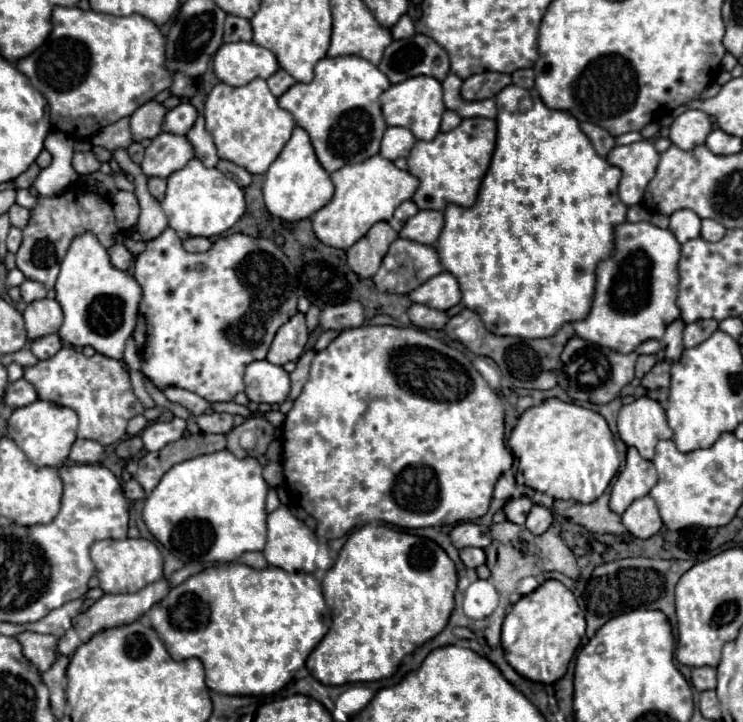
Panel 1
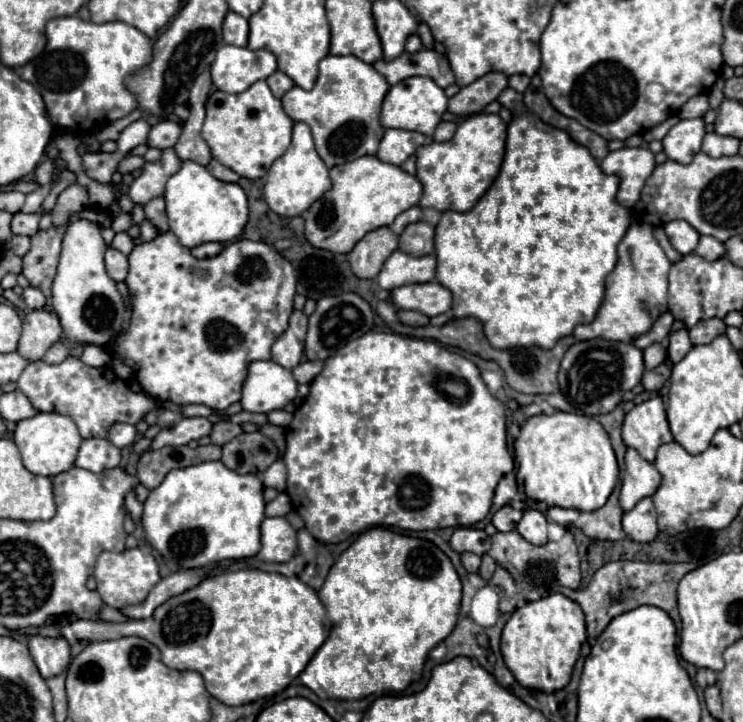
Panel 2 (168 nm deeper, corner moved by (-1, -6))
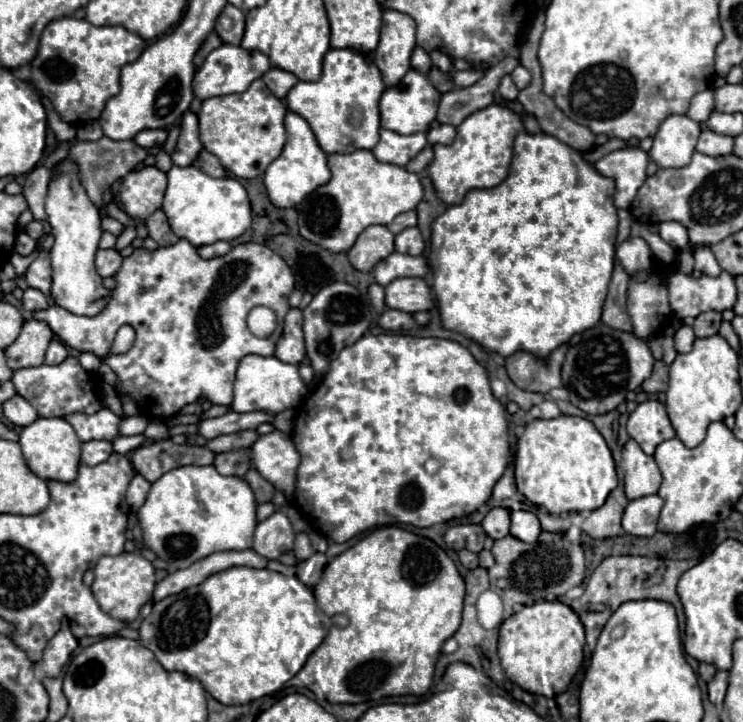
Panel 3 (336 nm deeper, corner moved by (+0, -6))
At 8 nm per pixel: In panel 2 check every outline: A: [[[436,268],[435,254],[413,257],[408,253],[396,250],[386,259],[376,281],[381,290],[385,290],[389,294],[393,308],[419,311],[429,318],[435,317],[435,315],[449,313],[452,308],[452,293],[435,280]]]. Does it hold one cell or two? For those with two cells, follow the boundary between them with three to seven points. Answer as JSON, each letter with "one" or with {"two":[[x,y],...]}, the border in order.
{"A":{"two":[[435,280],[404,284],[397,286],[388,293]]}}

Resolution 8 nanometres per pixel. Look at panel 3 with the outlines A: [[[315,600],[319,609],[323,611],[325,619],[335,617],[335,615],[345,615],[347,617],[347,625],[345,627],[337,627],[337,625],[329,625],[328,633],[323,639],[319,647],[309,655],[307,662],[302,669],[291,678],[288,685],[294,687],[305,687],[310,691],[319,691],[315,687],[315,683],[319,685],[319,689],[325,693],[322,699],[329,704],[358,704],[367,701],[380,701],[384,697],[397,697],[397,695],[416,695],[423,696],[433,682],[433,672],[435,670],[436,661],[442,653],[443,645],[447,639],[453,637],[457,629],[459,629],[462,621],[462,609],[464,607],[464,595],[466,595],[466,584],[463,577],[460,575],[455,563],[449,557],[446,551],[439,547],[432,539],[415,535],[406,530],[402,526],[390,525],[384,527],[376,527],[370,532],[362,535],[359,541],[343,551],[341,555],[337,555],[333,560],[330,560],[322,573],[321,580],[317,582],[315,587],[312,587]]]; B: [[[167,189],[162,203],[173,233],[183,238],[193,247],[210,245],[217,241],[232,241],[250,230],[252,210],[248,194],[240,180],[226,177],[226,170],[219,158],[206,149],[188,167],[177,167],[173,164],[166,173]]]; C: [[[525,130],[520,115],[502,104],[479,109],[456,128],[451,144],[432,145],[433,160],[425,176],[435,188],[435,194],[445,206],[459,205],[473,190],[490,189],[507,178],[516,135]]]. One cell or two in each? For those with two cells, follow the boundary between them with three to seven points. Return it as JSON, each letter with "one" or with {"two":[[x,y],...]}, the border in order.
{"A":"one","B":{"two":[[192,165],[210,176],[226,177]]},"C":"one"}

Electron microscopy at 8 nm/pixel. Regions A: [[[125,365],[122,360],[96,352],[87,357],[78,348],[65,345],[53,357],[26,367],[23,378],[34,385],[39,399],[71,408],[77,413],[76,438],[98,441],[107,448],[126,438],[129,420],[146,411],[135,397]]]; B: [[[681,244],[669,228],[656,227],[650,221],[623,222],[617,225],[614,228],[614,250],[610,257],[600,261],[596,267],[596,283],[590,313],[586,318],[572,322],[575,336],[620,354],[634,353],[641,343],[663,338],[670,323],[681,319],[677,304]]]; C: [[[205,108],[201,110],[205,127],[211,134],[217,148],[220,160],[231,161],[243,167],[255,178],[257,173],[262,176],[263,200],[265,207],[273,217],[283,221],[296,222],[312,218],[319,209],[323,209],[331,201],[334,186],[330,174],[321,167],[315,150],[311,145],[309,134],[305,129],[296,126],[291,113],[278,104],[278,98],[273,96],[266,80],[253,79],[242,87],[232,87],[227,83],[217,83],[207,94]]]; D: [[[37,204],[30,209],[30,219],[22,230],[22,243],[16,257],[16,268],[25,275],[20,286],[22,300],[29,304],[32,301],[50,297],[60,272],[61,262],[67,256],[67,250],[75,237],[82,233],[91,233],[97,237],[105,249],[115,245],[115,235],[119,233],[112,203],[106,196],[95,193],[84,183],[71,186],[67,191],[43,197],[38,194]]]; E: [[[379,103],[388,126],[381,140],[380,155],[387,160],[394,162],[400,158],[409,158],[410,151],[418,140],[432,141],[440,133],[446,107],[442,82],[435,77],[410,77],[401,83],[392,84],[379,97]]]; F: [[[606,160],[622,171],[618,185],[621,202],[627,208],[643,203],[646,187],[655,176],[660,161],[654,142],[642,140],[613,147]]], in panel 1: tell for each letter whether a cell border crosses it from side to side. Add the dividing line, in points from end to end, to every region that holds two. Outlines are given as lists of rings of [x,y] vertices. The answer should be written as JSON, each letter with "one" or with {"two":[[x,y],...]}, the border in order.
{"A":"one","B":"one","C":{"two":[[296,126],[292,129],[287,142],[263,175]]},"D":{"two":[[26,278],[40,282],[50,291]]},"E":{"two":[[388,126],[404,126],[417,140]]},"F":"one"}

